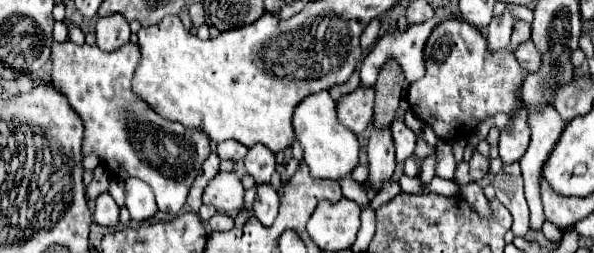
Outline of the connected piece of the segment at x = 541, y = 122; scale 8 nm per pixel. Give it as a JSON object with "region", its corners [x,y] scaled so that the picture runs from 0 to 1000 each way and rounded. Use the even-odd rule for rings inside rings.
{"region":[[[918,415],[911,431],[897,431],[891,447],[891,502],[894,502],[894,565],[887,605],[877,621],[877,676],[884,708],[884,779],[894,826],[894,905],[911,905],[918,858],[907,779],[907,684],[924,621],[924,597],[941,557],[948,510],[955,502],[955,478],[941,462],[931,415]]]}

